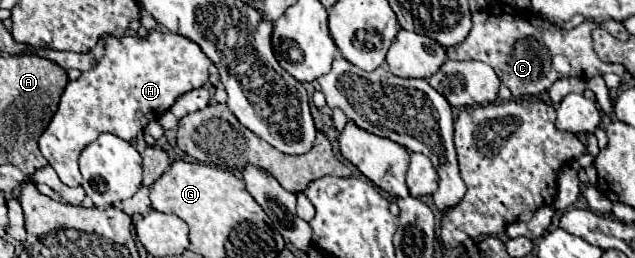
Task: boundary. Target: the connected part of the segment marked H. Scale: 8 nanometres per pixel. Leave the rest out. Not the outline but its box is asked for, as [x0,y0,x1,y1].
[39,30,211,186]

